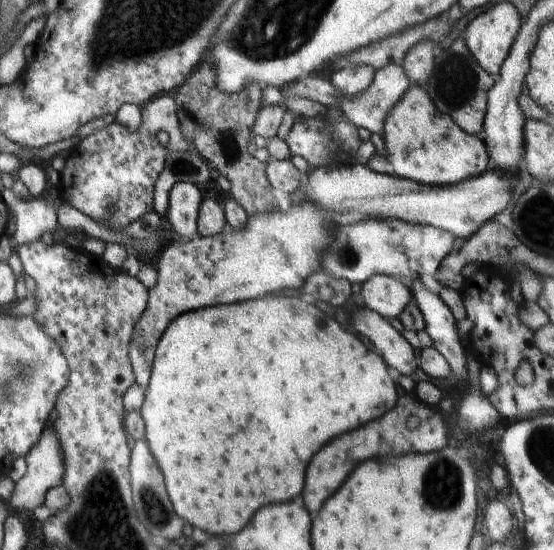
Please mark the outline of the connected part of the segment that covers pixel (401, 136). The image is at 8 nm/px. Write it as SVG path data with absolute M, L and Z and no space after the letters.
M410 84L410 90L395 102L383 128L385 155L395 175L425 186L453 185L461 180L481 176L489 166L484 141L467 134L447 114L437 109L424 86Z

